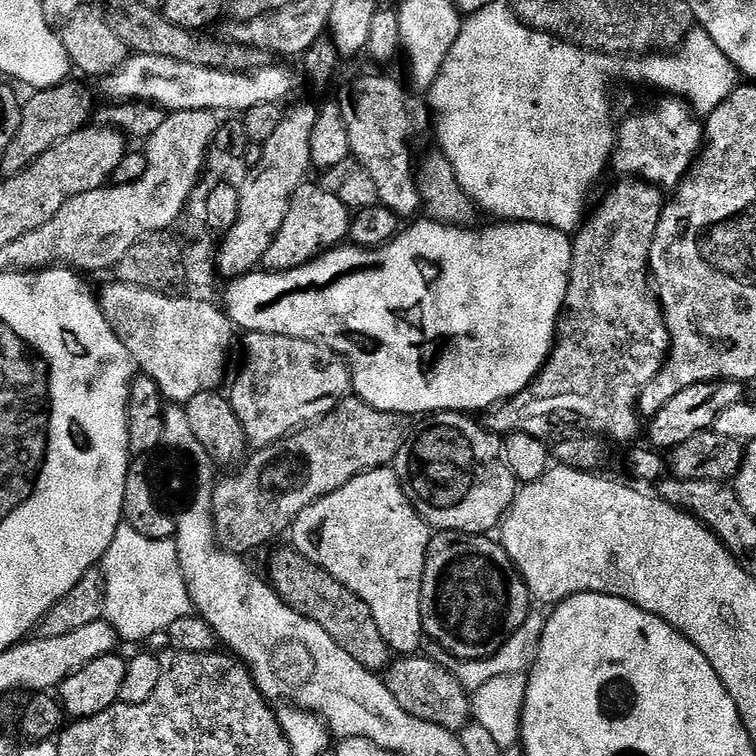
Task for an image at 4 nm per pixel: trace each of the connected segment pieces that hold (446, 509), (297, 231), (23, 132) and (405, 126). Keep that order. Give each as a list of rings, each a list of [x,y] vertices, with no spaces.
[[[441,412],[433,415],[432,420],[428,424],[428,428],[424,428],[416,437],[411,437],[410,448],[412,444],[412,453],[408,456],[408,469],[403,469],[402,483],[407,491],[408,498],[412,505],[418,510],[418,514],[428,523],[429,528],[442,532],[458,532],[466,536],[482,536],[491,533],[493,530],[499,529],[503,519],[508,514],[509,508],[516,501],[516,493],[518,491],[518,481],[515,474],[510,470],[508,459],[506,458],[506,450],[504,449],[504,440],[497,433],[489,430],[483,423],[475,424],[475,419],[469,418],[467,415],[458,412]]]
[[[306,182],[292,195],[290,210],[284,216],[282,230],[270,242],[263,267],[270,272],[285,272],[309,264],[318,256],[331,252],[349,239],[350,210],[334,194],[326,194],[315,183]]]
[[[65,82],[56,84],[53,88],[41,88],[33,91],[29,100],[23,101],[24,117],[2,162],[5,177],[17,176],[22,170],[29,168],[39,156],[46,154],[46,150],[58,146],[58,142],[70,138],[70,134],[89,123],[94,112],[92,96],[82,85],[72,83]]]
[[[368,76],[364,80],[364,89],[352,96],[352,109],[349,107],[346,112],[352,156],[362,166],[366,166],[366,174],[382,178],[382,204],[399,218],[421,211],[414,160],[406,160],[404,142],[410,136],[410,130],[427,133],[430,128],[429,105],[403,86],[384,76]]]

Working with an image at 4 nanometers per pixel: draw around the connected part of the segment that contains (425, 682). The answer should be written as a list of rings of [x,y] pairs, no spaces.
[[[424,655],[400,656],[389,663],[386,683],[390,694],[394,694],[398,706],[402,706],[406,714],[459,734],[473,719],[470,693],[464,689],[462,682],[458,682],[458,678],[454,678],[454,674],[450,674],[450,670],[440,672],[442,665],[431,655]]]

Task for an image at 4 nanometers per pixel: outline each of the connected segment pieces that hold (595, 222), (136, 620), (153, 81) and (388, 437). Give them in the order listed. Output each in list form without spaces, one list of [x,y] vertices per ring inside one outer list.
[[[624,178],[619,182],[621,184],[617,188],[610,189],[608,197],[593,212],[591,209],[590,215],[575,233],[572,240],[572,265],[576,267],[576,276],[586,276],[588,282],[612,282],[612,286],[616,286],[612,290],[616,290],[616,306],[620,306],[618,318],[626,316],[622,306],[630,302],[630,338],[632,338],[630,342],[634,344],[634,354],[638,354],[638,368],[642,368],[642,362],[644,362],[646,376],[654,380],[663,370],[664,362],[672,350],[672,336],[668,332],[668,323],[664,320],[664,309],[661,308],[654,291],[648,266],[650,248],[654,242],[654,234],[658,230],[658,222],[662,218],[666,196],[657,185],[643,180]]]
[[[121,522],[104,560],[107,561],[102,568],[106,586],[104,619],[121,641],[148,642],[152,635],[166,632],[174,622],[193,615],[192,599],[180,569],[175,539],[146,538],[146,534],[138,534],[134,526]]]
[[[129,55],[128,61],[117,72],[103,77],[104,92],[112,102],[139,102],[154,104],[169,113],[173,112],[215,112],[217,114],[243,114],[250,106],[259,104],[280,104],[296,88],[296,76],[288,68],[272,68],[265,66],[250,72],[223,72],[202,66],[190,66],[186,62],[178,62],[174,58],[158,58],[157,56]]]
[[[349,398],[343,400],[332,413],[324,416],[321,420],[317,420],[295,432],[290,436],[285,436],[283,440],[279,440],[277,444],[271,444],[265,448],[255,449],[243,461],[241,470],[237,476],[228,476],[219,481],[212,490],[212,521],[216,527],[216,539],[220,541],[220,547],[226,552],[235,552],[237,554],[245,554],[244,552],[252,552],[255,548],[260,548],[263,544],[268,544],[271,540],[276,540],[280,535],[287,533],[291,529],[292,523],[298,518],[298,514],[302,514],[302,510],[306,510],[306,506],[310,506],[314,502],[318,502],[326,494],[334,494],[334,490],[338,490],[342,486],[346,486],[346,482],[350,482],[358,474],[369,472],[375,468],[386,468],[393,463],[392,459],[400,452],[400,447],[405,447],[406,436],[404,440],[404,428],[400,425],[401,417],[394,412],[383,412],[374,406],[367,404],[365,400],[359,398]]]

